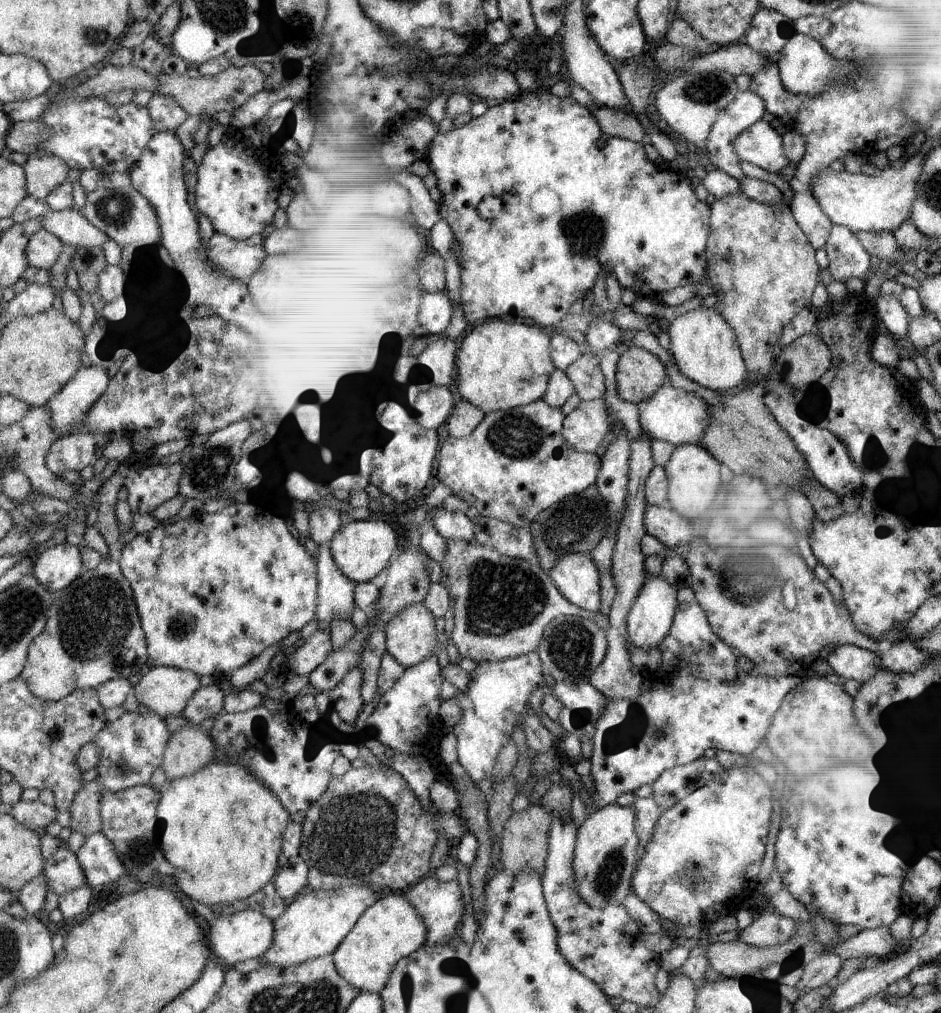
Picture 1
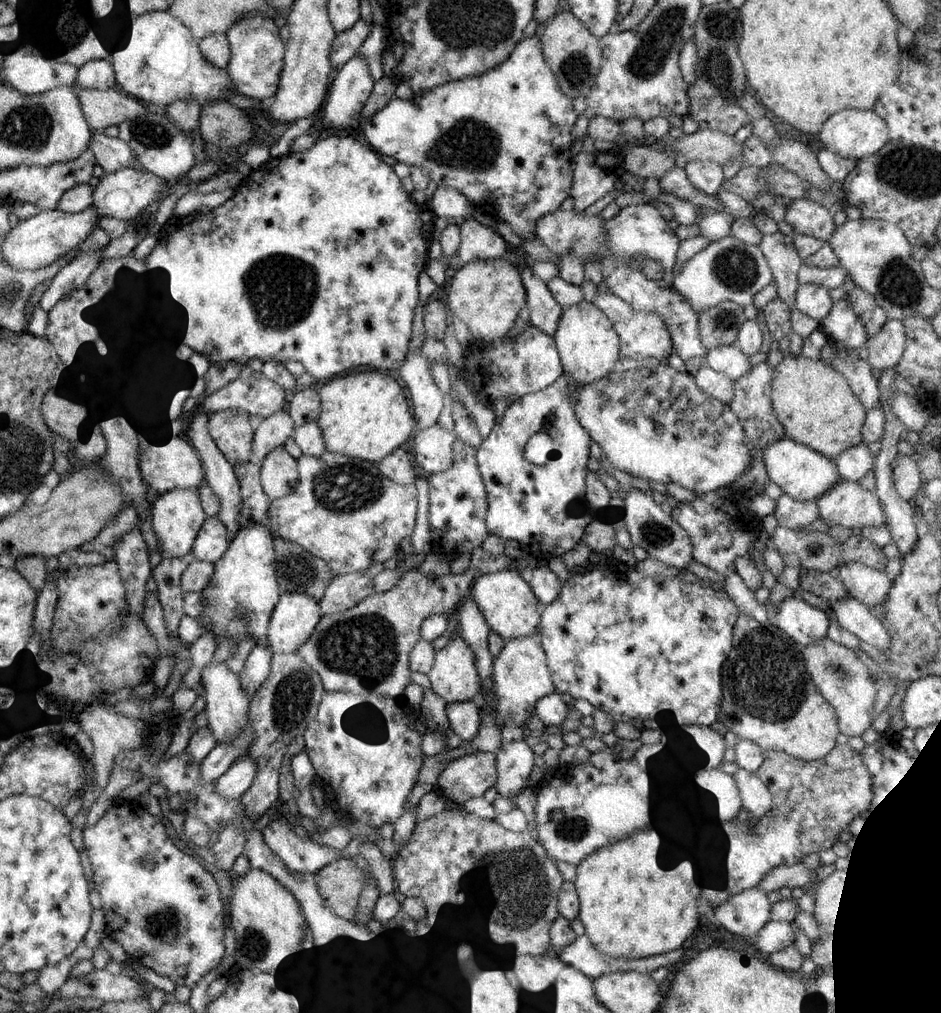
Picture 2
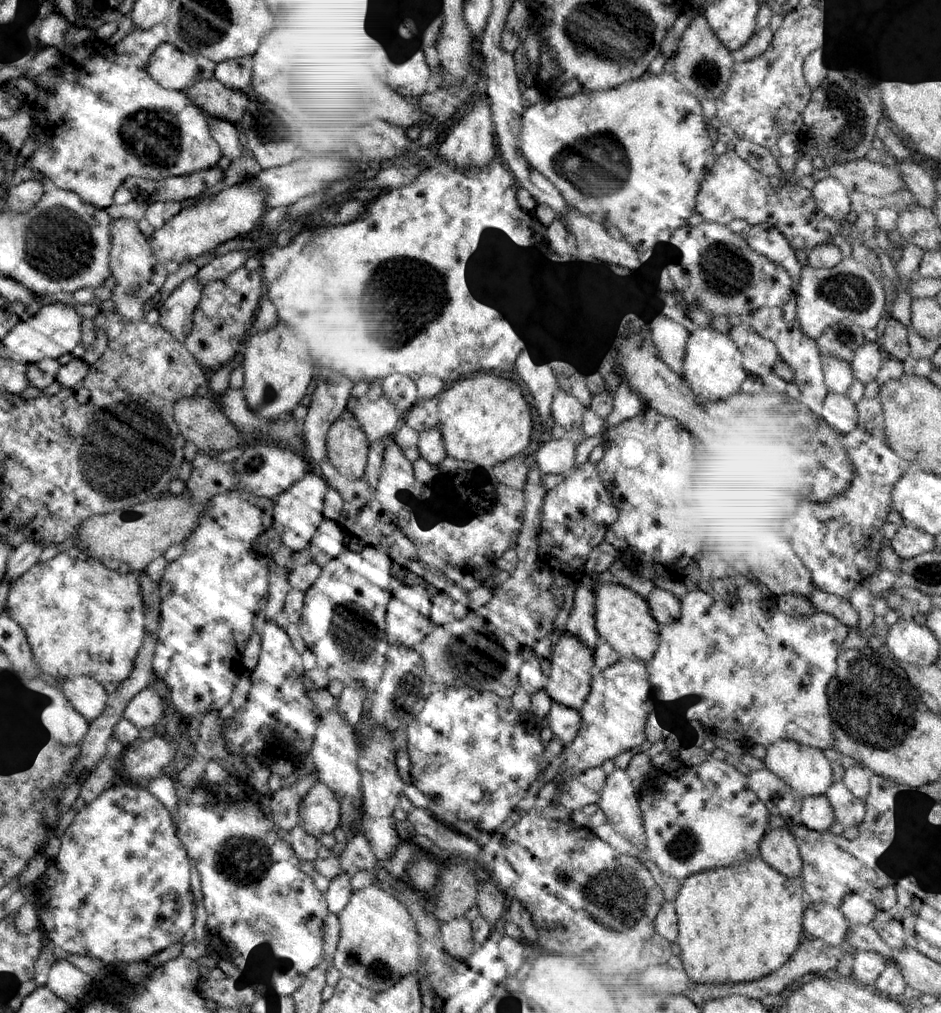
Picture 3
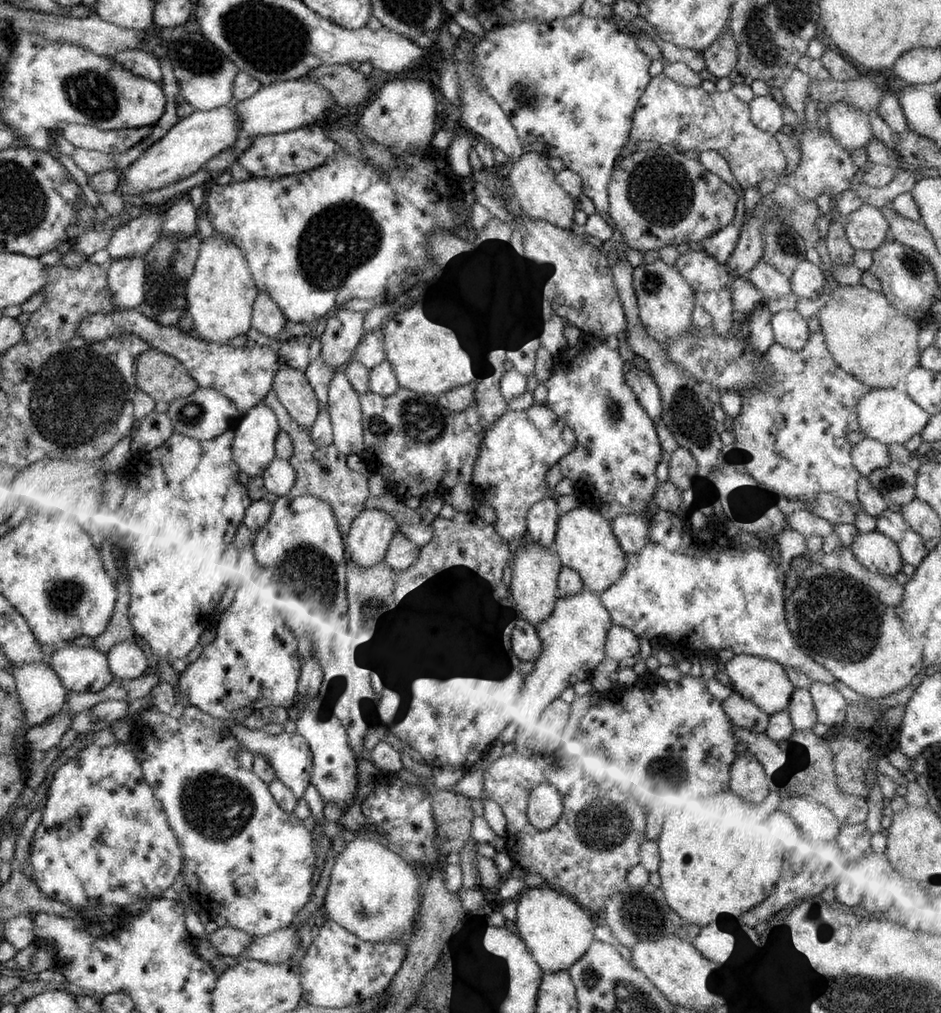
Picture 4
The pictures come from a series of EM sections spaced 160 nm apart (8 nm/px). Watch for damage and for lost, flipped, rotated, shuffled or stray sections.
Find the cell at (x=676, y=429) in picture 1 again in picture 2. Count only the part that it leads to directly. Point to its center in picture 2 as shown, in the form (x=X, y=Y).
(x=174, y=464)

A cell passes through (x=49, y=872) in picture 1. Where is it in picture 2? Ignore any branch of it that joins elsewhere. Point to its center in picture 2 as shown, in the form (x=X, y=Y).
(x=777, y=935)

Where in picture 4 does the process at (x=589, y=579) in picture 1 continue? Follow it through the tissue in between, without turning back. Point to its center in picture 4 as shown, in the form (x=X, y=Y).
(x=367, y=541)

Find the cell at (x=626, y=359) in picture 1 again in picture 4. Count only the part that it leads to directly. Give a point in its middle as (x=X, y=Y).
(x=292, y=386)

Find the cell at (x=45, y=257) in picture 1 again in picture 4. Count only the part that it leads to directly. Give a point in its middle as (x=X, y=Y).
(x=866, y=228)

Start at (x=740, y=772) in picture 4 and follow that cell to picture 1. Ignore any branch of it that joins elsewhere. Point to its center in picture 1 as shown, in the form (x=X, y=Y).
(x=190, y=749)

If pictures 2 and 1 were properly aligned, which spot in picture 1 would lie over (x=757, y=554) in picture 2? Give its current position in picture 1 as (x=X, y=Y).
(x=107, y=496)

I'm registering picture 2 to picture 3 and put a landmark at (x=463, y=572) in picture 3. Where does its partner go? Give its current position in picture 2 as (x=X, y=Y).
(x=349, y=561)

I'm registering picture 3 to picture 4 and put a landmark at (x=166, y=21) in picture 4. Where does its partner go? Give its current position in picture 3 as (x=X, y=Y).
(x=233, y=76)

